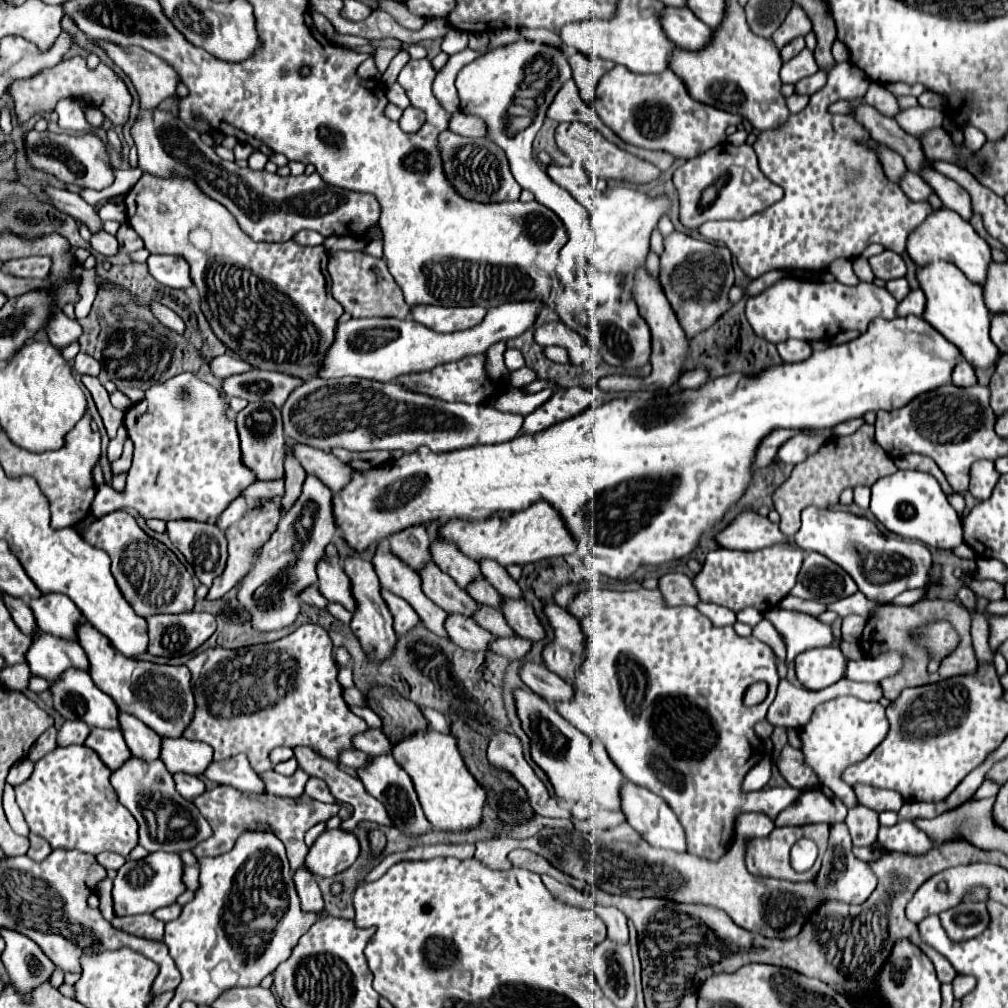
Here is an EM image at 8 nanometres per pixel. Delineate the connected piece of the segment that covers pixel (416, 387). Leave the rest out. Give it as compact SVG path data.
M476 354L472 358L460 358L460 362L448 362L444 366L436 366L428 372L420 374L406 374L396 380L406 390L428 394L432 398L440 398L444 402L466 402L466 404L486 404L496 398L500 392L506 390L508 382L492 380L486 374L486 354Z

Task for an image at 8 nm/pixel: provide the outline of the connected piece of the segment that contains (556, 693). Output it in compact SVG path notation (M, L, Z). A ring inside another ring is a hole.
M536 662L522 664L520 678L532 692L542 696L550 704L556 704L560 700L570 700L572 696L572 686L564 682L560 676L552 674L544 664Z

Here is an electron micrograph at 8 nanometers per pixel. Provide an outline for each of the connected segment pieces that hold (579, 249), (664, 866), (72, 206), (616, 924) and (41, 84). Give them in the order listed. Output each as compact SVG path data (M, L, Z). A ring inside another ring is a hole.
M518 40L514 44L494 48L488 54L464 66L456 78L456 88L460 94L462 112L480 116L488 124L488 138L506 152L516 182L524 190L530 190L536 202L556 212L556 216L564 222L568 232L568 242L562 254L584 256L586 246L590 244L588 242L590 220L586 208L578 204L564 188L554 184L546 174L546 170L532 156L534 136L546 118L546 110L550 102L554 100L556 92L564 84L560 80L570 80L570 78L572 78L572 70L562 50L538 42Z
M760 812L740 814L736 820L738 836L734 846L718 862L698 858L692 854L676 854L674 850L658 850L648 846L628 822L616 828L602 830L602 842L596 854L596 876L602 890L610 894L624 894L632 898L666 898L674 902L702 902L724 910L740 928L758 932L768 938L796 936L808 916L826 898L842 900L846 904L862 904L876 888L876 874L868 862L862 862L852 852L852 842L846 824L832 824L828 848L822 858L822 868L812 882L784 882L774 878L758 878L746 870L744 840L746 836L768 836L774 830L770 816Z
M50 186L50 188L44 188L44 190L48 192L48 196L52 198L54 206L56 206L60 212L70 214L70 216L76 218L76 220L82 220L92 234L96 234L96 232L102 230L102 220L100 220L100 216L96 214L94 206L86 204L78 194L68 192L68 190L58 190L58 188L52 188L52 186Z
M596 906L596 914L606 922L608 926L608 938L612 942L628 942L628 926L626 926L626 916L614 908L614 906Z
M76 56L70 60L62 60L54 68L42 70L38 76L30 80L18 80L10 88L10 94L14 98L14 110L20 118L20 122L26 122L34 114L44 114L48 110L54 110L58 100L62 98L80 98L84 94L92 96L92 104L96 108L102 106L102 114L112 120L112 124L124 124L128 120L132 96L126 88L126 84L104 64L100 64L96 70L88 70L86 60Z

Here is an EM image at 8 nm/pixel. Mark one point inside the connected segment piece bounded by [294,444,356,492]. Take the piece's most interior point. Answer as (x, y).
(334, 473)

